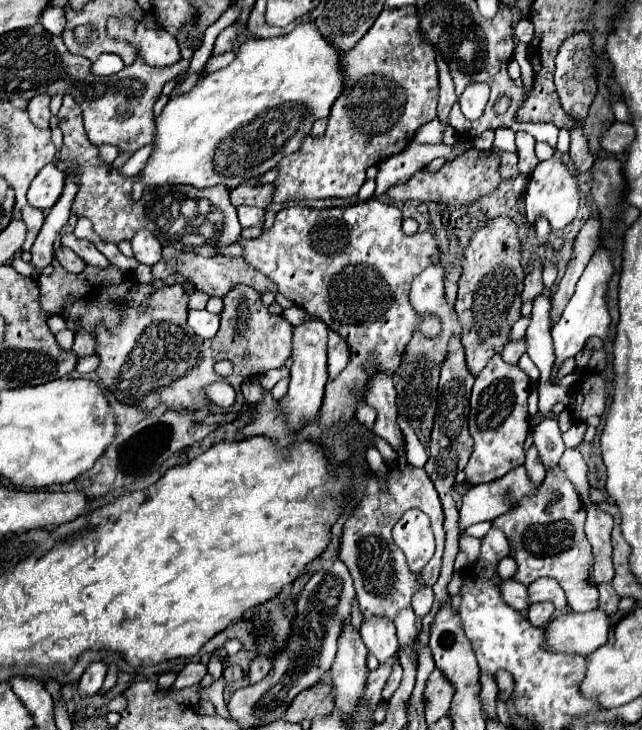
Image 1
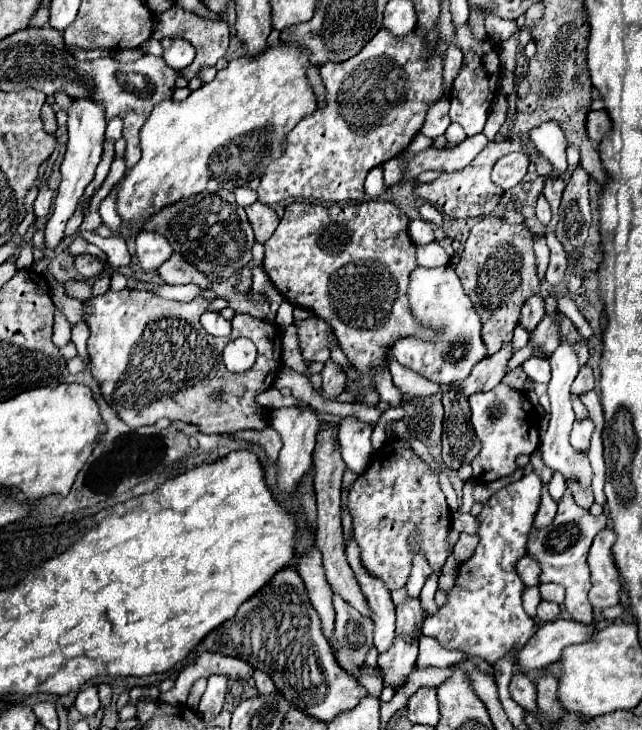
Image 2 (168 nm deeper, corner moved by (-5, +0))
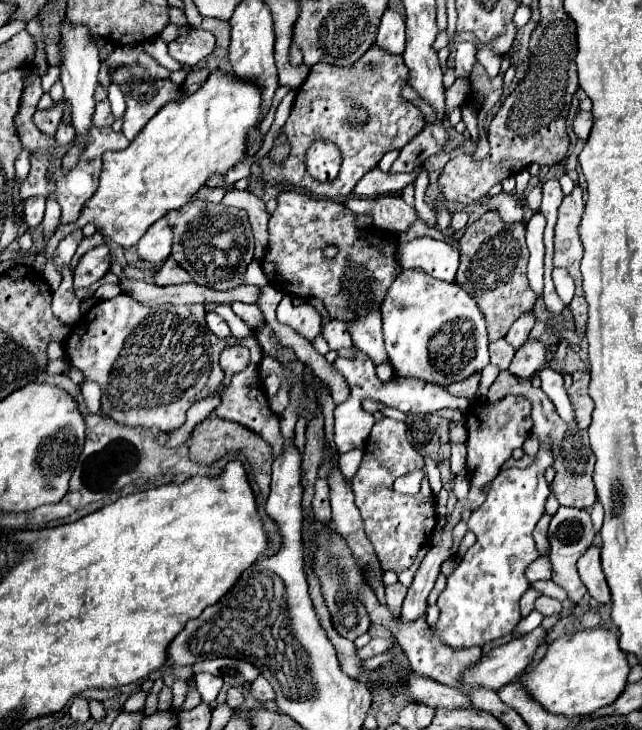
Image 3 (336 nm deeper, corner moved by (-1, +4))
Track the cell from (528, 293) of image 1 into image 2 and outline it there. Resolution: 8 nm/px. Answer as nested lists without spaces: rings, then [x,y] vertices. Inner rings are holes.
[[[534,294],[526,300],[526,304],[522,308],[520,324],[532,332],[536,328],[536,324],[542,320],[542,316],[544,316],[544,298],[540,294]]]

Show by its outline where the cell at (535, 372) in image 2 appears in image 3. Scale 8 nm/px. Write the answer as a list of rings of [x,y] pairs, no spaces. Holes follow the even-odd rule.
[[[542,368],[542,370],[538,370],[536,376],[542,380],[542,390],[544,390],[544,392],[548,394],[548,398],[554,402],[560,418],[572,422],[572,420],[574,420],[574,416],[572,416],[572,404],[570,404],[570,400],[568,400],[566,388],[564,388],[564,378],[562,378],[562,374],[554,372],[552,368]]]

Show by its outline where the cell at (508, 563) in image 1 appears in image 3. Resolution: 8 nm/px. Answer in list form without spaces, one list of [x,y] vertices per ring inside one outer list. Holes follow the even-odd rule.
[[[540,556],[538,560],[534,560],[534,562],[528,566],[526,576],[528,576],[528,580],[530,580],[530,582],[551,579],[552,568],[548,557]]]

